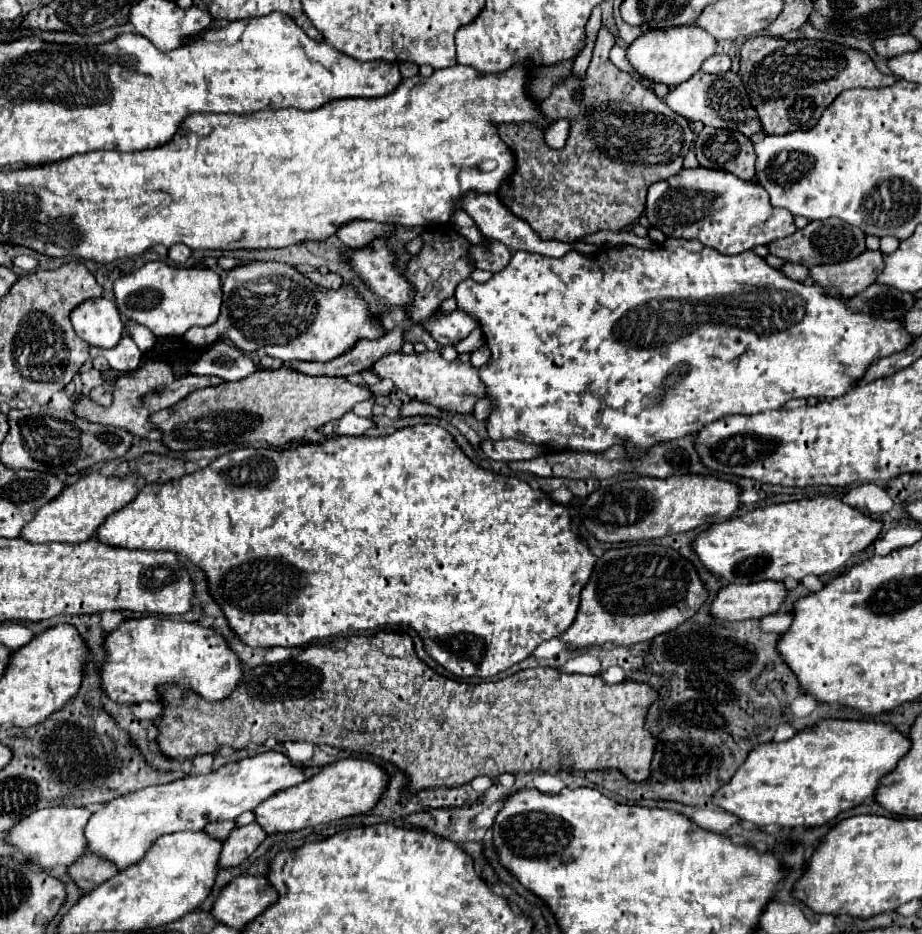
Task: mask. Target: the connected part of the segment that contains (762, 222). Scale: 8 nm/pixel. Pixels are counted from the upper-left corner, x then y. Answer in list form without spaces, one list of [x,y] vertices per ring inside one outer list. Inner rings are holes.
[[[702,166],[680,170],[676,176],[652,184],[646,200],[646,218],[668,238],[694,238],[720,254],[740,254],[756,246],[768,246],[768,242],[796,232],[794,216],[776,210],[758,182]]]

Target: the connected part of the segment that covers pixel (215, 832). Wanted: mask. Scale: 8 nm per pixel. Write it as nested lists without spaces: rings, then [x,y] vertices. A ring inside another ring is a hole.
[[[220,822],[220,824],[208,824],[208,828],[204,828],[204,832],[208,832],[210,836],[214,836],[218,840],[226,840],[234,828],[236,828],[234,822]]]

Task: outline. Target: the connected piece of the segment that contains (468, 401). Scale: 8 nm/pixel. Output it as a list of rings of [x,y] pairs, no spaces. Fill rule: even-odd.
[[[396,352],[388,358],[380,358],[372,368],[380,378],[390,378],[398,390],[408,394],[412,400],[428,402],[440,410],[448,412],[460,412],[460,414],[472,414],[474,404],[482,398],[486,398],[486,386],[480,380],[478,368],[472,364],[464,364],[460,360],[448,362],[440,356],[440,352],[422,352],[406,356],[402,352]]]

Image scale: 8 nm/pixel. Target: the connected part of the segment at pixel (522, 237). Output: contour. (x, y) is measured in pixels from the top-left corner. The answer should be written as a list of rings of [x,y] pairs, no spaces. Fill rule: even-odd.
[[[468,192],[468,196],[464,196],[464,200],[462,200],[462,210],[466,210],[474,218],[474,222],[478,224],[478,228],[482,230],[482,234],[486,238],[502,240],[502,244],[506,244],[510,252],[524,250],[524,252],[534,252],[534,254],[542,254],[542,256],[552,256],[552,258],[560,258],[560,256],[564,256],[570,250],[578,250],[582,254],[598,252],[596,246],[584,244],[584,242],[564,244],[564,242],[544,242],[544,240],[540,240],[540,236],[536,236],[536,232],[532,232],[532,228],[528,228],[528,224],[524,220],[520,220],[518,216],[512,216],[512,212],[508,212],[508,208],[504,208],[500,198],[494,196],[494,194]]]

